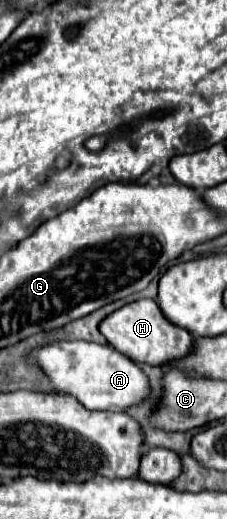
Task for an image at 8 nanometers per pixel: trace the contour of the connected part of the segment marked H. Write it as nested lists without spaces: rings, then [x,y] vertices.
[[[139,299],[117,309],[99,325],[99,329],[107,337],[107,341],[123,355],[131,357],[137,363],[155,367],[167,367],[167,363],[187,357],[195,343],[193,335],[187,329],[173,325],[171,321],[167,321],[167,317],[163,317],[159,305],[153,299]]]

